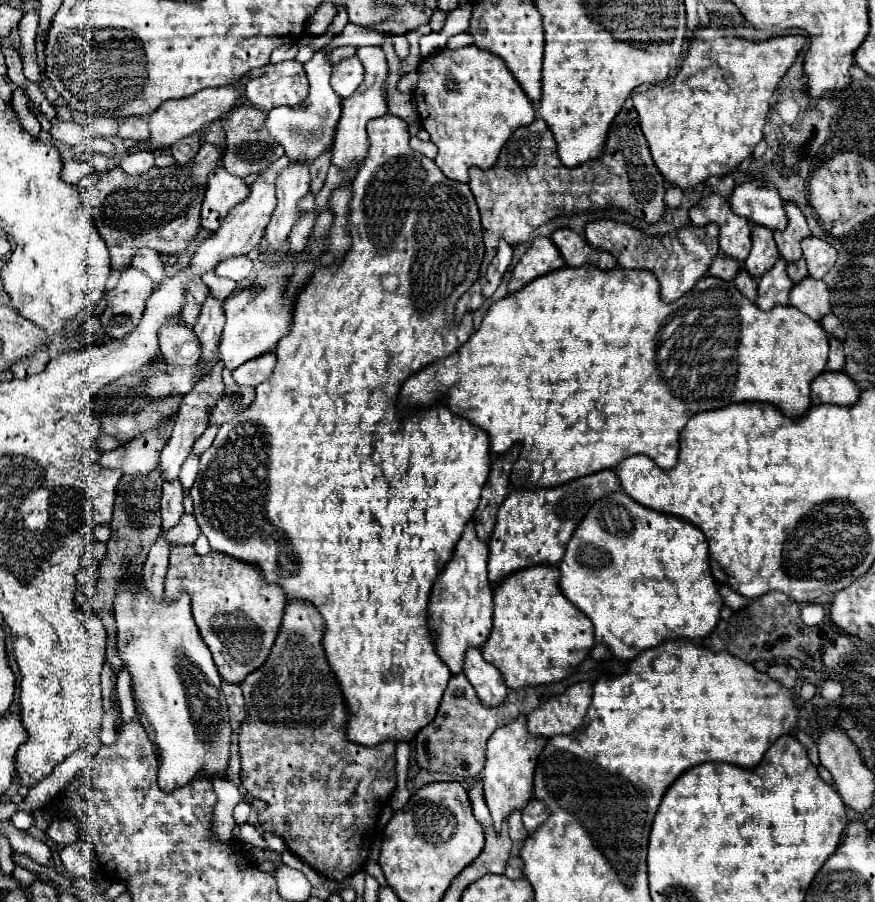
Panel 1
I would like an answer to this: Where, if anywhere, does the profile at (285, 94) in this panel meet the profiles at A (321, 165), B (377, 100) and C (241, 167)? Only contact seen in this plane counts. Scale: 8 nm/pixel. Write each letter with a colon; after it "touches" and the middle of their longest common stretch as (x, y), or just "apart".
A: apart
B: apart
C: touches (256, 108)

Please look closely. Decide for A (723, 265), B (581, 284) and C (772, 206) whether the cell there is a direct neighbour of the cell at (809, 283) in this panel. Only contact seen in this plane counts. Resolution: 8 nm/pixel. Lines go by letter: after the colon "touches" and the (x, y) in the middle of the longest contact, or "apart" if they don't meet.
A: apart
B: touches (804, 312)
C: apart

